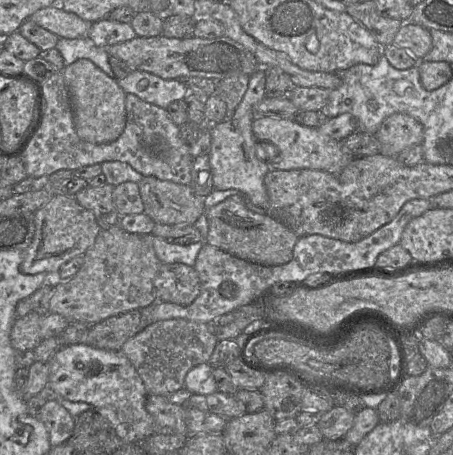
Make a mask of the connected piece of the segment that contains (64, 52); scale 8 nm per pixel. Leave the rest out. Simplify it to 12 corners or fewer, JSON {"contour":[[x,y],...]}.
{"contour":[[88,37],[59,38],[65,66],[91,60],[110,77],[108,47]]}

